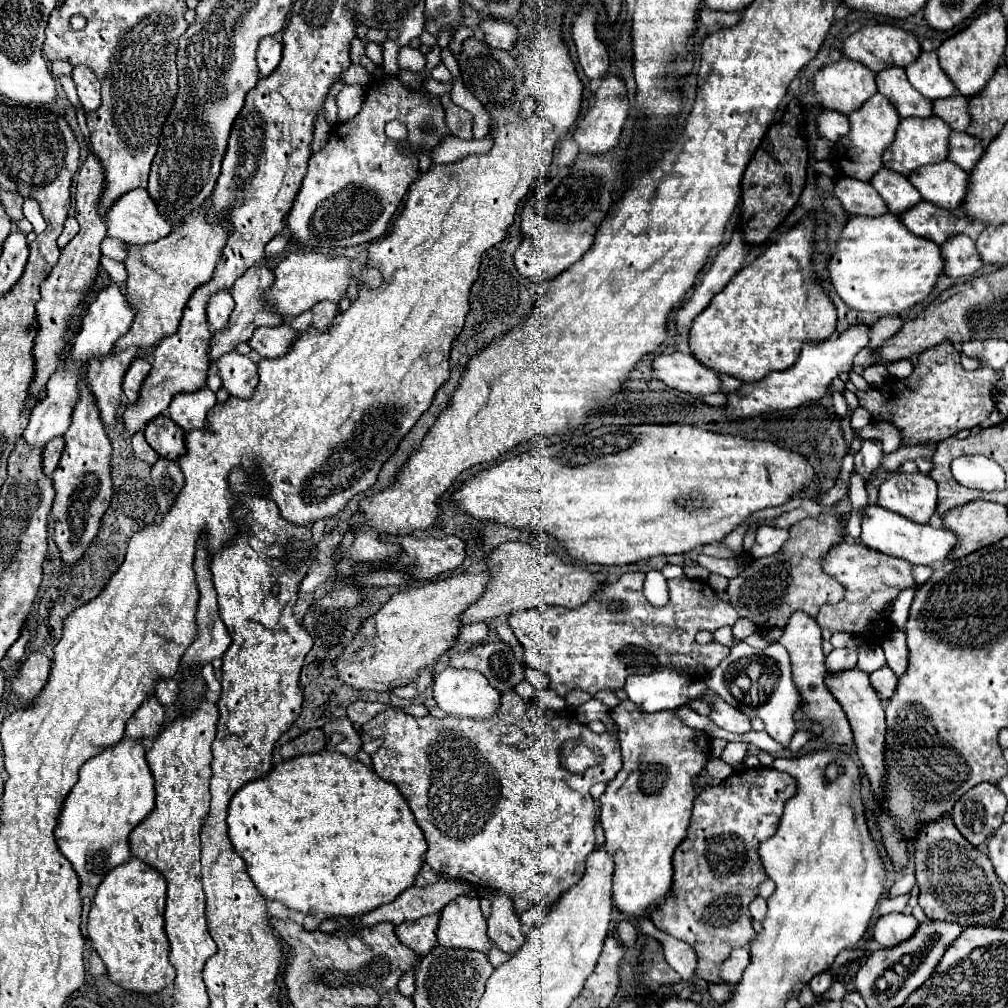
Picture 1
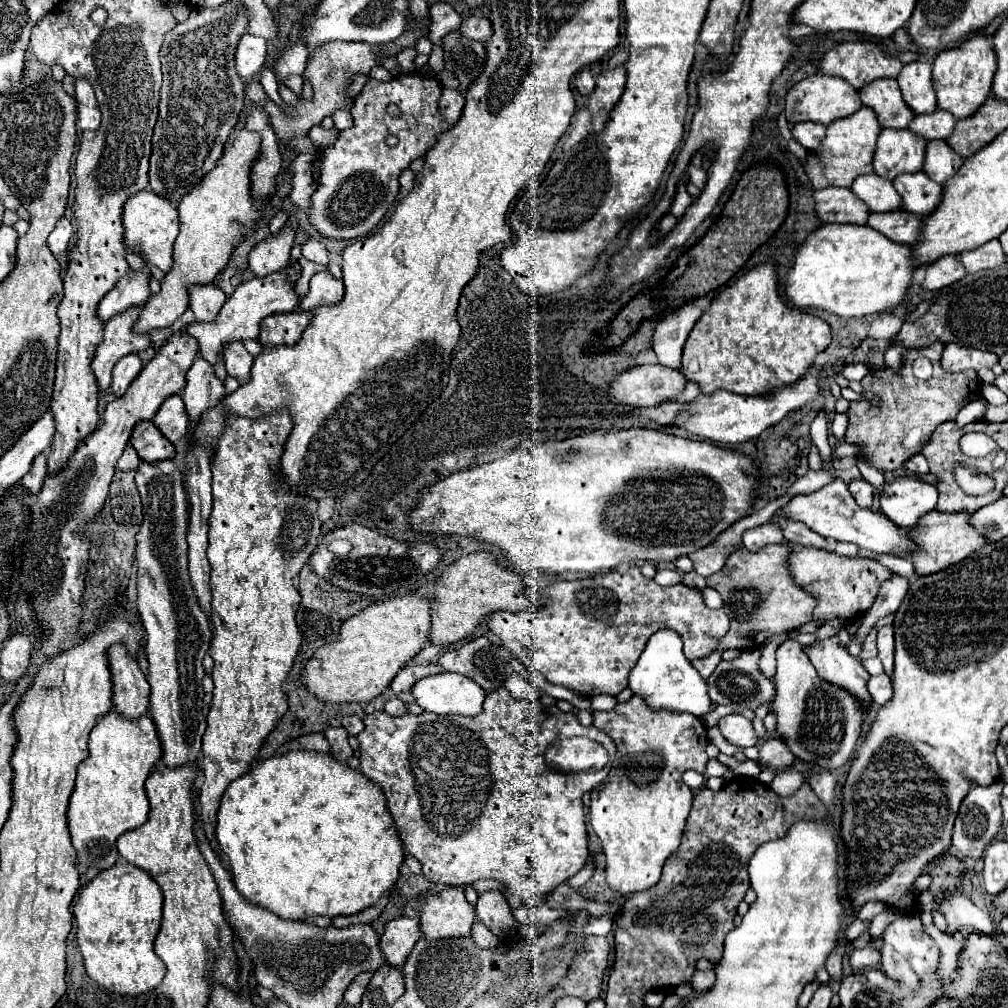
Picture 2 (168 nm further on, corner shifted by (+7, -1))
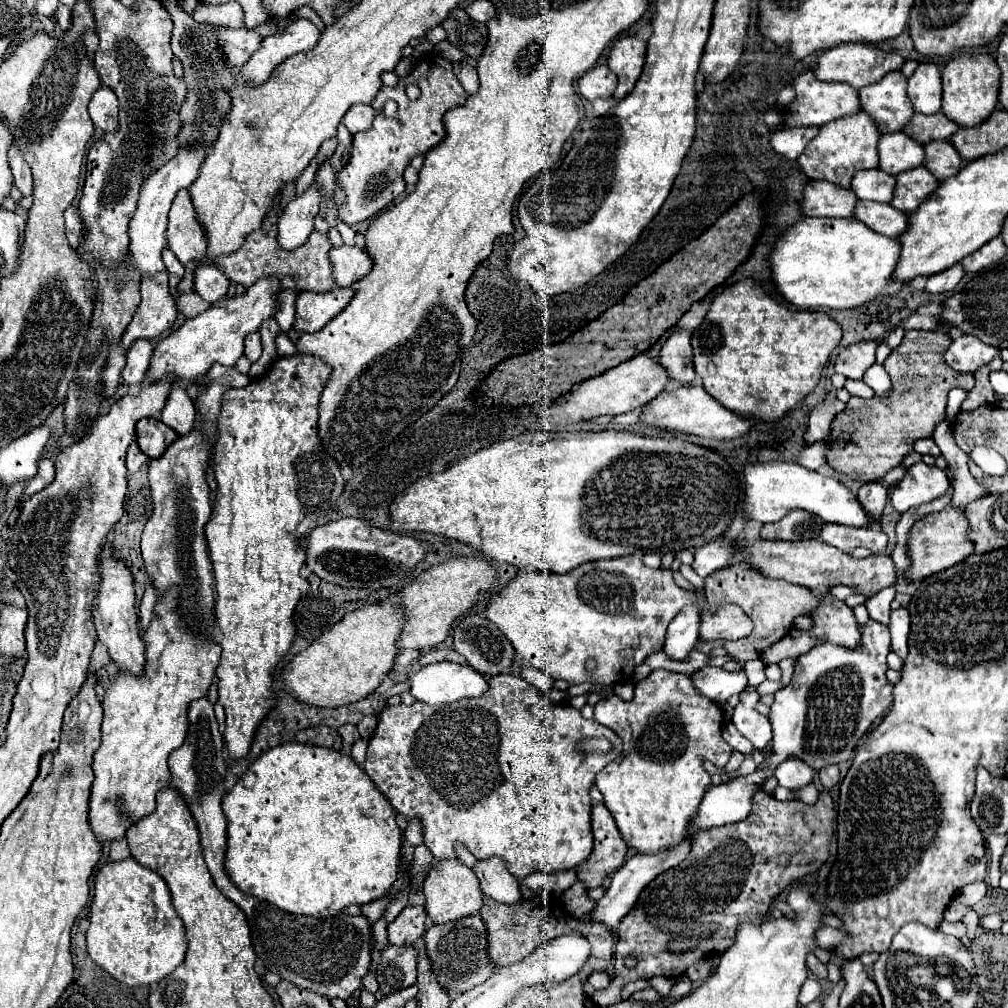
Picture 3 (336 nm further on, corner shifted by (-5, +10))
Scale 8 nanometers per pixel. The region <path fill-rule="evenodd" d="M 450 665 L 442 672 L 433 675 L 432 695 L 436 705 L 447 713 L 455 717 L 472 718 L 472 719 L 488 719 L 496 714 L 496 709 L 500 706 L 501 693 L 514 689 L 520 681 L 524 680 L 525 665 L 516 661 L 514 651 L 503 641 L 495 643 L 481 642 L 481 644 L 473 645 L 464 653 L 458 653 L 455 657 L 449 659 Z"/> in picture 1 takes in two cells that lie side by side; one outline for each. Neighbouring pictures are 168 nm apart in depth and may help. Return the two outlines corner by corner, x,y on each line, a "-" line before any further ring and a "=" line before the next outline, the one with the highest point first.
496,641
495,643
481,642
481,644
473,645
464,653
458,653
449,660
449,666
452,668
479,671
485,679
488,679
490,685
500,693
513,690
525,678
525,665
516,661
514,651
503,641
=
448,666
444,671
435,673
433,678
430,697
434,698
436,705
447,715
483,720
493,717
500,706
501,693
479,671

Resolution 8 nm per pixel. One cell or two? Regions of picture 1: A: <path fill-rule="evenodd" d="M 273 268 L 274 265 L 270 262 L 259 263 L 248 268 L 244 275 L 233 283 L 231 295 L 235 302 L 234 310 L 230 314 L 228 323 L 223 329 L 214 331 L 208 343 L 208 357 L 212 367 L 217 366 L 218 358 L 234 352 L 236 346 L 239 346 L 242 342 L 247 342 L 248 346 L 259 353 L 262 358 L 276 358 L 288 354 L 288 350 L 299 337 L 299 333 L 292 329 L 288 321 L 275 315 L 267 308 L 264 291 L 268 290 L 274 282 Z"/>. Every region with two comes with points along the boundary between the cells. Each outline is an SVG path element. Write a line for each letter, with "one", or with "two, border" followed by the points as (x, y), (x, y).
A: two, border (286, 321), (273, 326), (260, 326), (247, 342)

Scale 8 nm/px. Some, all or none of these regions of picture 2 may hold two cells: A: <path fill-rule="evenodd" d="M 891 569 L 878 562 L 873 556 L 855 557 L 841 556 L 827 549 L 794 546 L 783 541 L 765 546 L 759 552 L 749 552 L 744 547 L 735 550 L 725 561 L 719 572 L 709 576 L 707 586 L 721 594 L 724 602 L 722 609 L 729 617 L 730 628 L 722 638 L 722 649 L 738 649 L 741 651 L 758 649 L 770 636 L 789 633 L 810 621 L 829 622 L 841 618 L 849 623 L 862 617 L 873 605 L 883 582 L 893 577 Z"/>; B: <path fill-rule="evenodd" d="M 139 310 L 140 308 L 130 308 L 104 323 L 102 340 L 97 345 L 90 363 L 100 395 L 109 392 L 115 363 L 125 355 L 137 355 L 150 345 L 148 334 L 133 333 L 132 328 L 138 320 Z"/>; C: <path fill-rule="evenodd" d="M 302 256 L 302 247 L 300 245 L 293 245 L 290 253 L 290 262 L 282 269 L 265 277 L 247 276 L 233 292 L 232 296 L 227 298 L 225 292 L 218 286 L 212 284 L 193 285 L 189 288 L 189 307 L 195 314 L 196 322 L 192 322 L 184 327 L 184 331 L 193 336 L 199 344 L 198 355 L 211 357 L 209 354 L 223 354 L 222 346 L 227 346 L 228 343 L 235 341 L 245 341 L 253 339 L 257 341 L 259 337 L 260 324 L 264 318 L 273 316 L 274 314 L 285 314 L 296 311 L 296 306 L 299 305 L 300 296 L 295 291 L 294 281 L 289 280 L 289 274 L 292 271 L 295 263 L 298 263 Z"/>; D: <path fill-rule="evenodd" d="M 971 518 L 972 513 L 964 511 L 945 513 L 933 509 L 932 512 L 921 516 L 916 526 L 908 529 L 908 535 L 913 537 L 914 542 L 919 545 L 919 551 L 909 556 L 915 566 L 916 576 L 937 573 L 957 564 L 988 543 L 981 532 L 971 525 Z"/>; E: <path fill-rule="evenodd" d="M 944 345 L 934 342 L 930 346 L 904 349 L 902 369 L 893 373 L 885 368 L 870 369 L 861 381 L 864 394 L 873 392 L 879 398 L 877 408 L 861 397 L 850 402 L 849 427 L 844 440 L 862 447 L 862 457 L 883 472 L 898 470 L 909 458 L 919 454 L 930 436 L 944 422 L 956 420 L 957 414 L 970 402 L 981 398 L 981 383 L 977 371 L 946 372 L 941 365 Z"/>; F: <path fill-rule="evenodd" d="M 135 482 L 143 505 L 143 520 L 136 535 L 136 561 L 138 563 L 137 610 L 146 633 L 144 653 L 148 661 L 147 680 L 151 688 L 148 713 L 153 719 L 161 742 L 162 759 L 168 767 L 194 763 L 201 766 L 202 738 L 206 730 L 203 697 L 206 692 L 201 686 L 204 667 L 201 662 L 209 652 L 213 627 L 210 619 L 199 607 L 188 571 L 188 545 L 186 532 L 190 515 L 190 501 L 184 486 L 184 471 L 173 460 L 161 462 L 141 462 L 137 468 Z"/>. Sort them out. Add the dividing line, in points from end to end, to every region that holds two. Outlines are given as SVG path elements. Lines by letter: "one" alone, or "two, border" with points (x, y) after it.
A: two, border (795, 546), (788, 560), (789, 571), (794, 581), (816, 599), (811, 614), (812, 620)
B: one
C: two, border (227, 298), (215, 319), (206, 322), (196, 322)
D: one
E: one
F: one

